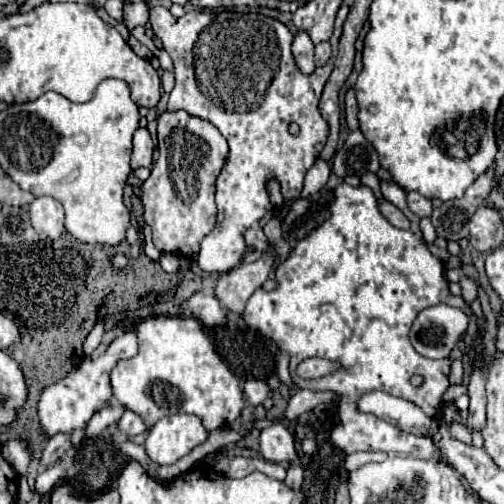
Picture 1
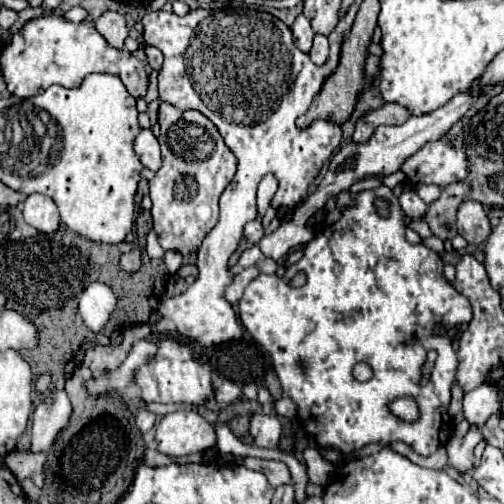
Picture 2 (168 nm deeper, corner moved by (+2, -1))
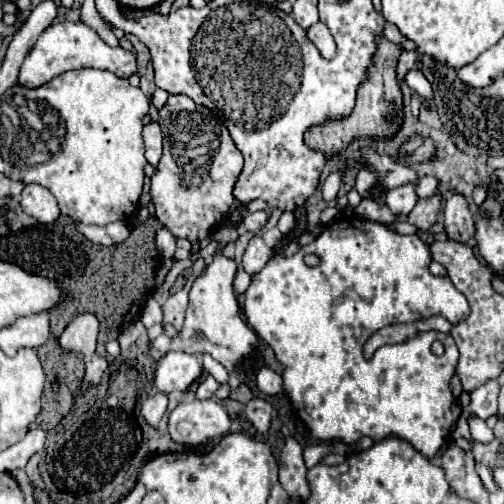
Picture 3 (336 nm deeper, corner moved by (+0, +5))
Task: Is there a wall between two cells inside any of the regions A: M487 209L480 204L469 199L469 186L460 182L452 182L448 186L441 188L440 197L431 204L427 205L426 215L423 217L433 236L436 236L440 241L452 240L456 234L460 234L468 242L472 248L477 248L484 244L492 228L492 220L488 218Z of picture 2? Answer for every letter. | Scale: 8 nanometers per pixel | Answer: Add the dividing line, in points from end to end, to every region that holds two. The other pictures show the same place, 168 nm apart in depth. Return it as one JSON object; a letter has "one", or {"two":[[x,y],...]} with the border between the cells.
{"A":{"two":[[468,199],[456,211],[455,226],[457,233]]}}

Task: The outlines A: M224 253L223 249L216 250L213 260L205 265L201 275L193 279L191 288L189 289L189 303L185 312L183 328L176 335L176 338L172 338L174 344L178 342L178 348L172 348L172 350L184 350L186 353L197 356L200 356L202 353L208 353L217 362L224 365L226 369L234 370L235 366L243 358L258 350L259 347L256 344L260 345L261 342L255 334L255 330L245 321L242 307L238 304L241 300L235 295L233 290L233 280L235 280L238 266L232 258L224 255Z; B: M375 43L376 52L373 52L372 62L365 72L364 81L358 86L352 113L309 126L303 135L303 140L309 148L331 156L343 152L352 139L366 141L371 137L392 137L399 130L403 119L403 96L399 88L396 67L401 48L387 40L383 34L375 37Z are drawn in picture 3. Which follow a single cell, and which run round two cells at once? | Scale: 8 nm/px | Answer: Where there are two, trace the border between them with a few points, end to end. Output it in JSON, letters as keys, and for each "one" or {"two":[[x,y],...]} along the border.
{"A":"one","B":"one"}

